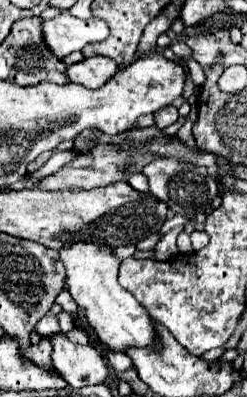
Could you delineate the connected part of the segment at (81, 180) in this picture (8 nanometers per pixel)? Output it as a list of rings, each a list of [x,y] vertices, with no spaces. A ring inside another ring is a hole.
[[[95,145],[89,153],[75,157],[71,163],[67,163],[63,169],[59,169],[57,173],[45,177],[39,181],[39,187],[45,191],[79,191],[79,189],[95,189],[101,185],[109,185],[115,181],[127,181],[131,175],[141,173],[141,167],[145,167],[145,163],[149,163],[149,155],[121,155],[117,149],[113,149],[111,145]],[[127,161],[133,161],[133,165],[127,165]]]

